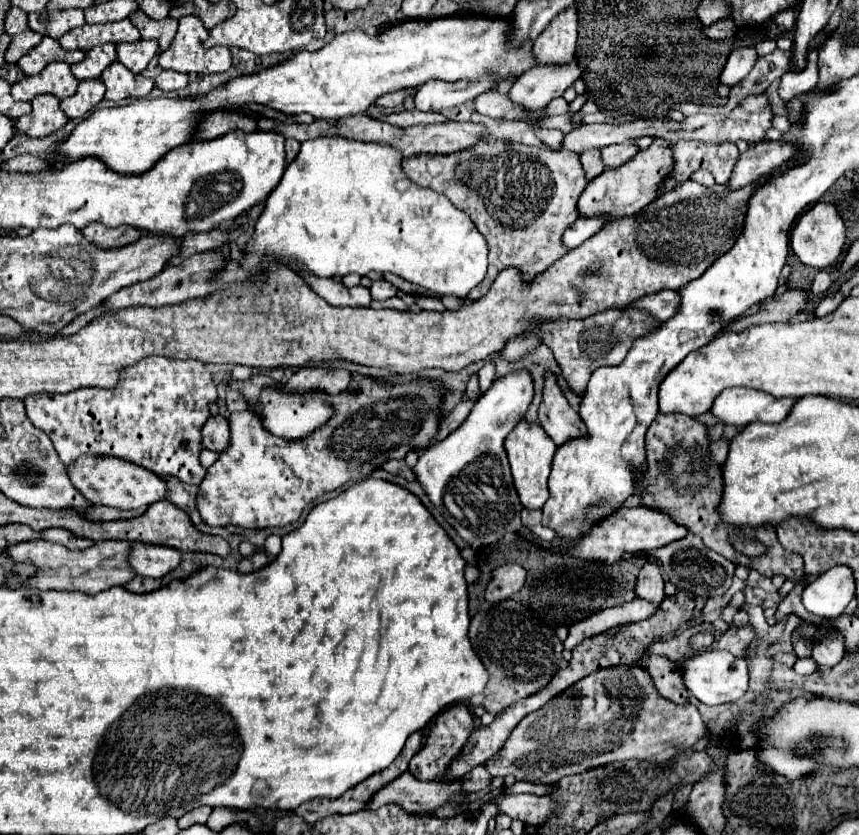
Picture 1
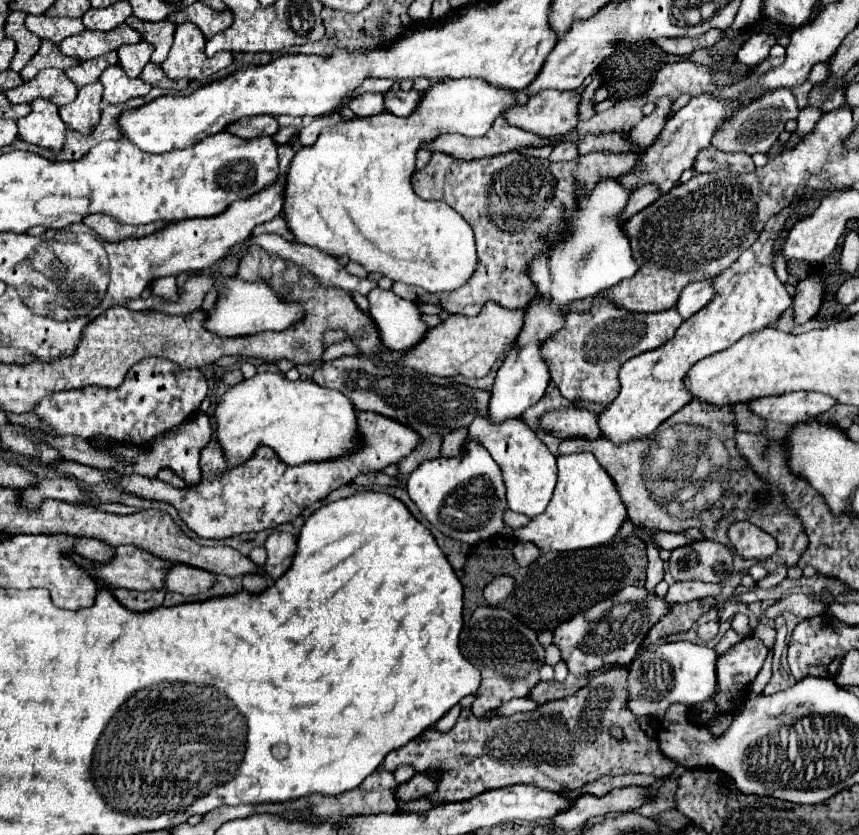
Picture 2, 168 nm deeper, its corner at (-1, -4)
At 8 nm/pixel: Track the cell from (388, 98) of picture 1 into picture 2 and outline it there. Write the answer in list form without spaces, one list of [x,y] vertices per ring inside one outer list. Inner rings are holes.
[[[361,93],[349,101],[349,109],[357,117],[371,117],[385,111],[385,97],[381,93]]]

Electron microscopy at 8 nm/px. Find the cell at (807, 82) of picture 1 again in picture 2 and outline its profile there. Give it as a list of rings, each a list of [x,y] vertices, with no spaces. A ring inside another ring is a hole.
[[[823,62],[813,66],[807,80],[809,83],[817,84],[821,81],[825,81],[827,77],[829,77],[829,68],[827,64]]]

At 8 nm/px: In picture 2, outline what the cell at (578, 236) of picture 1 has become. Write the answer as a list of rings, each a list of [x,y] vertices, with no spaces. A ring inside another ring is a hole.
[[[645,185],[645,187],[639,187],[631,193],[629,201],[627,201],[627,207],[623,209],[623,213],[619,213],[619,221],[627,221],[631,215],[639,213],[641,209],[645,209],[647,205],[651,205],[655,199],[659,197],[657,189],[653,185]]]

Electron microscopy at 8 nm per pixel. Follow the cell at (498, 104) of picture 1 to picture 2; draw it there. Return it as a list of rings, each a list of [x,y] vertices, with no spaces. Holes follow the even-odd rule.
[[[543,91],[531,97],[525,105],[511,105],[501,113],[509,125],[539,137],[567,135],[579,121],[577,115],[579,93],[575,91]]]

